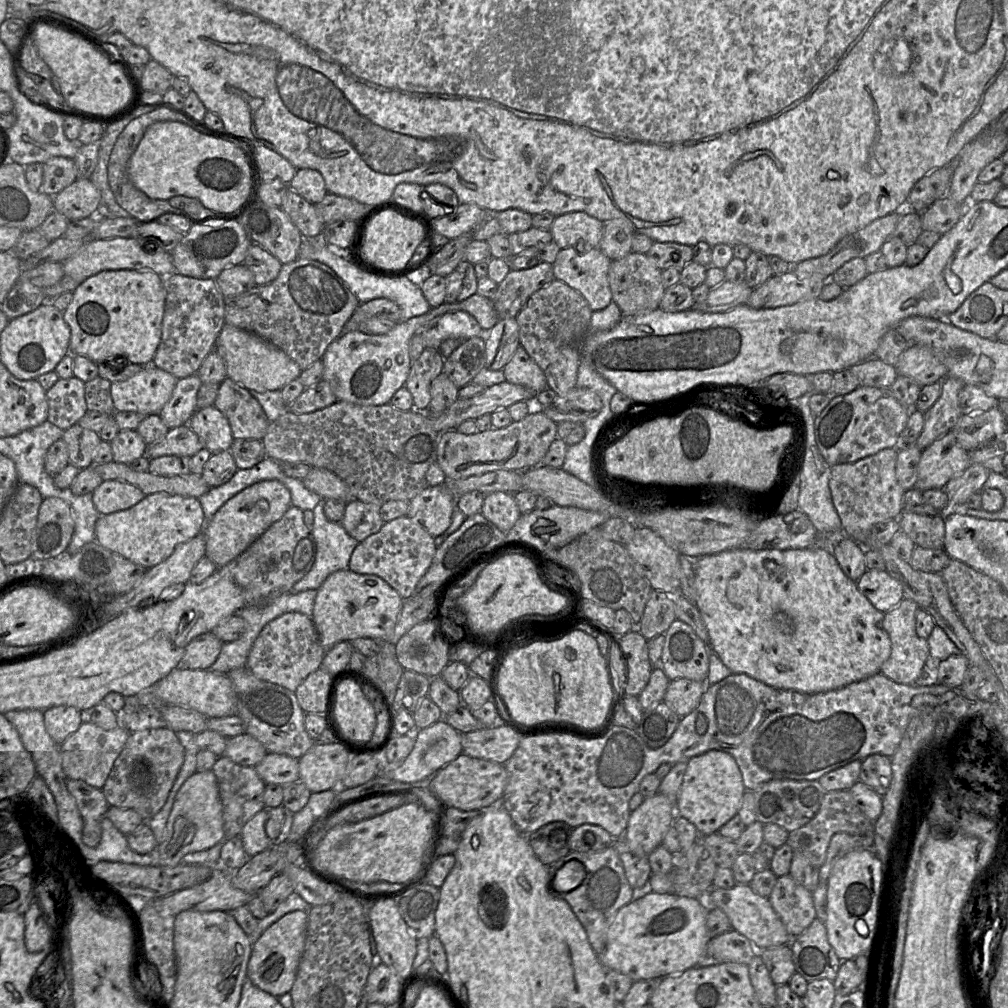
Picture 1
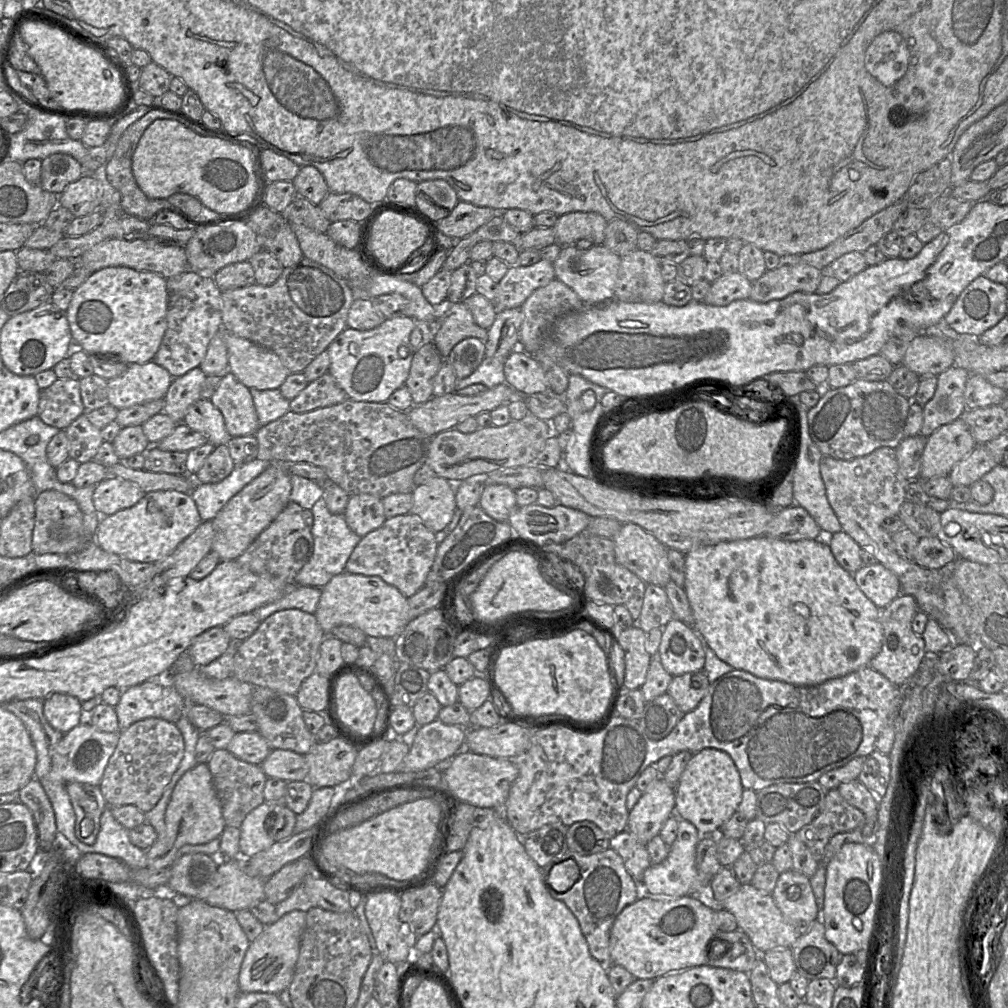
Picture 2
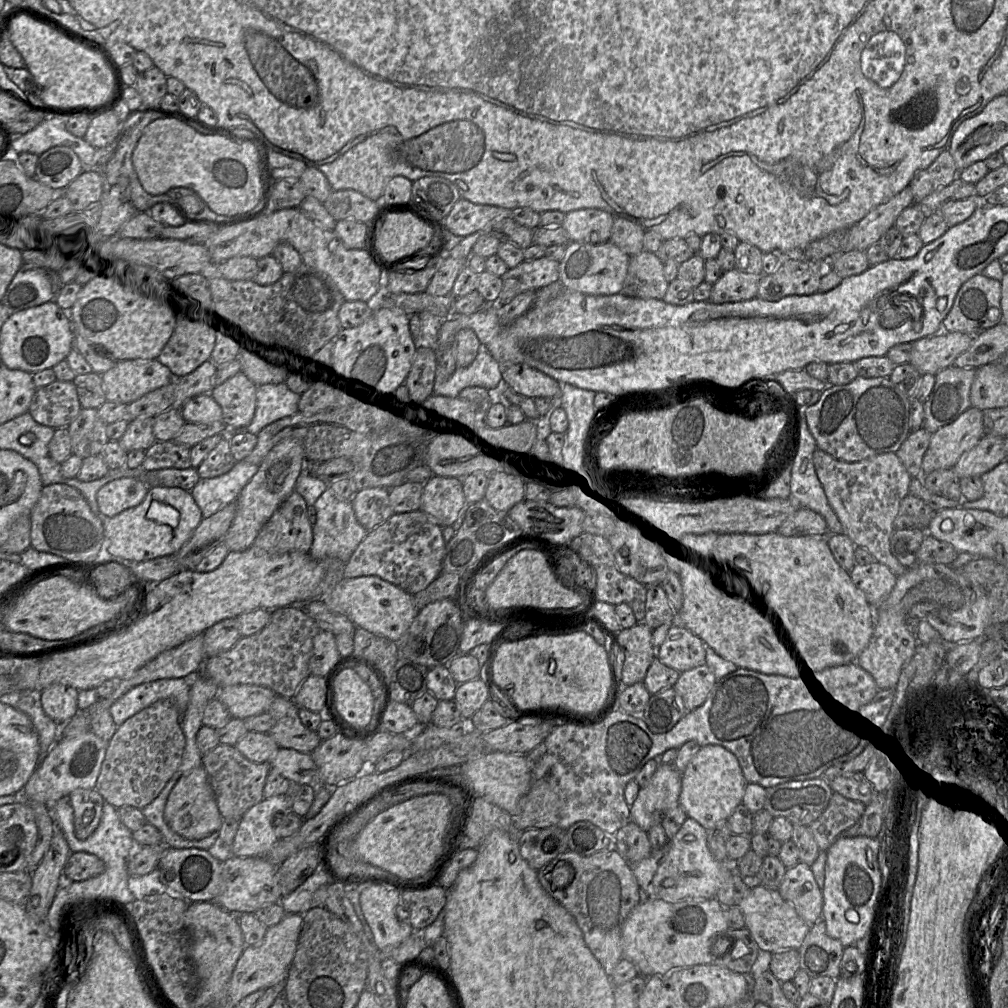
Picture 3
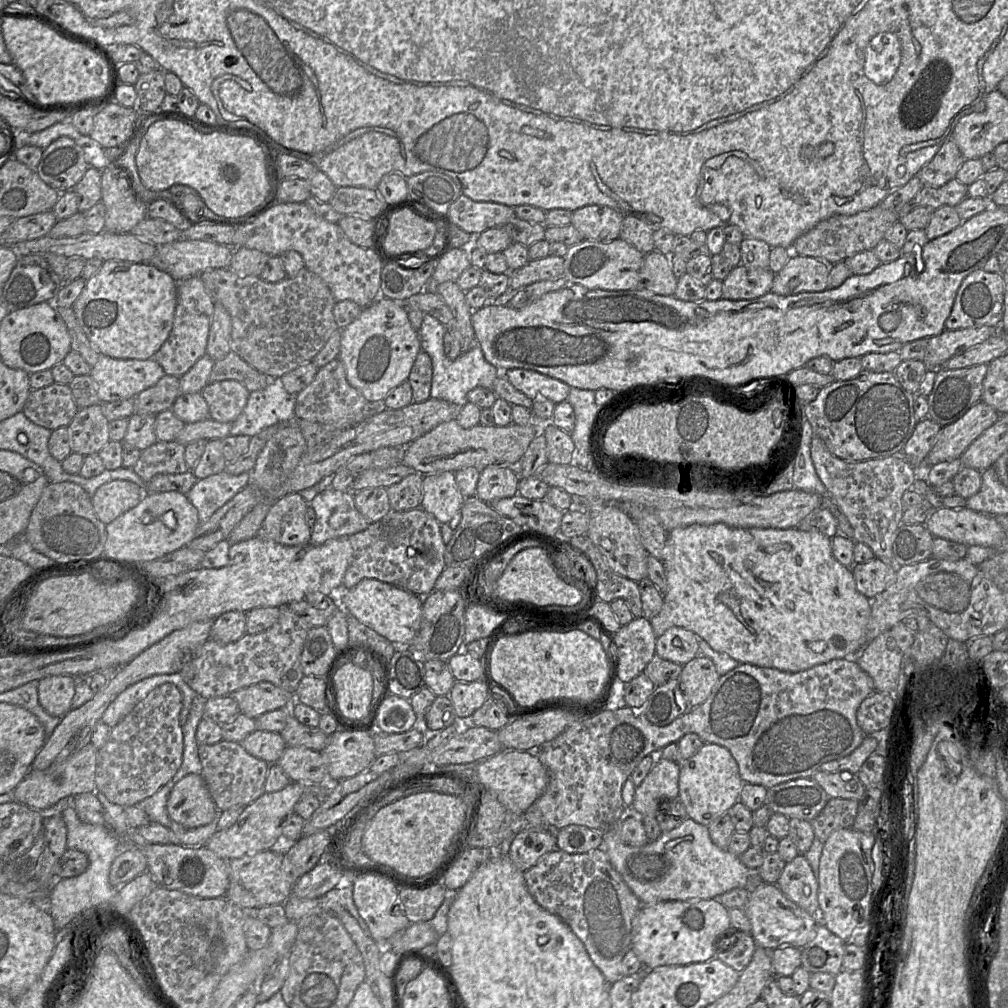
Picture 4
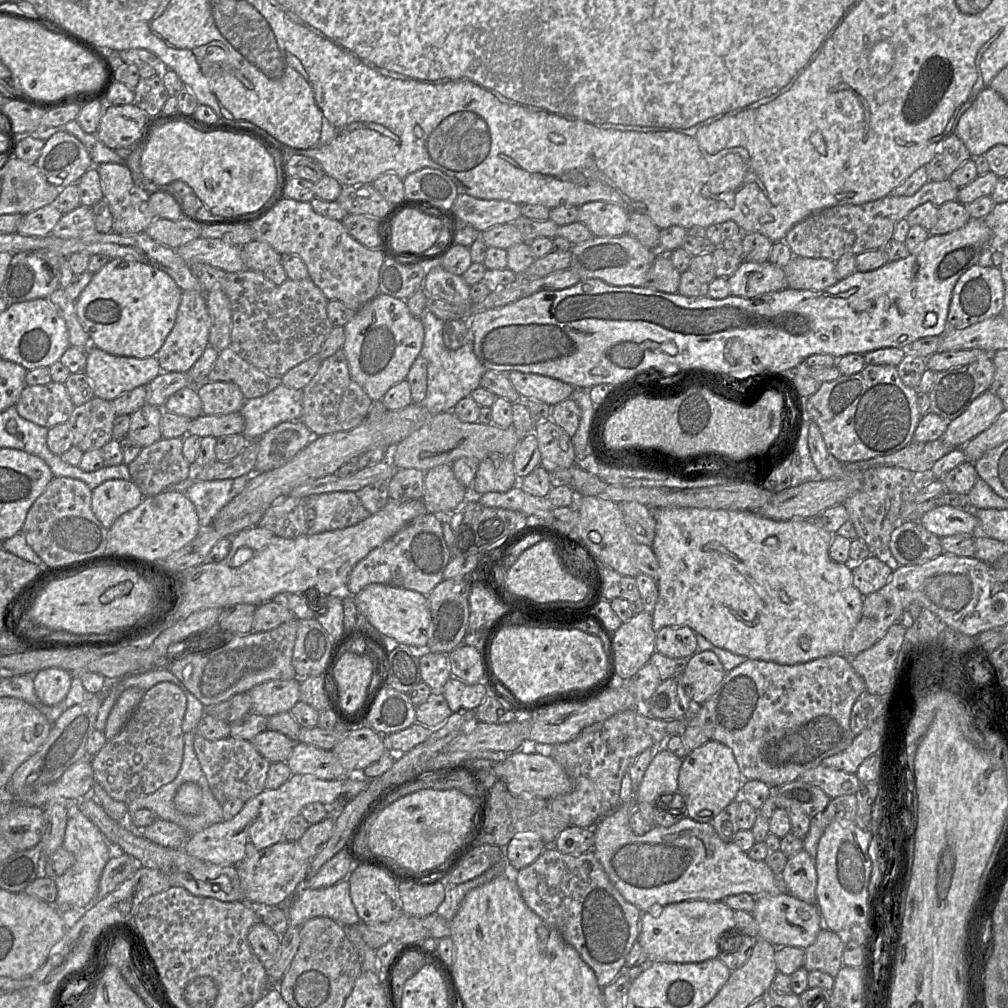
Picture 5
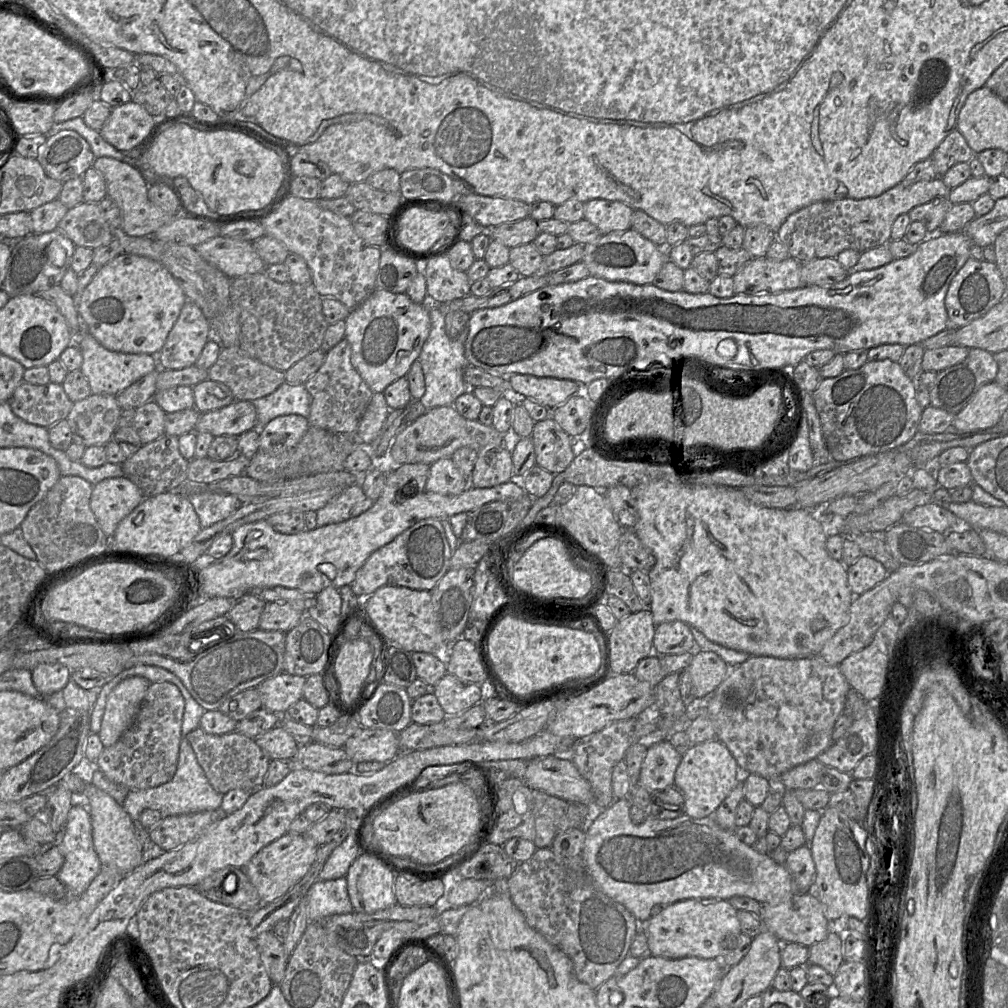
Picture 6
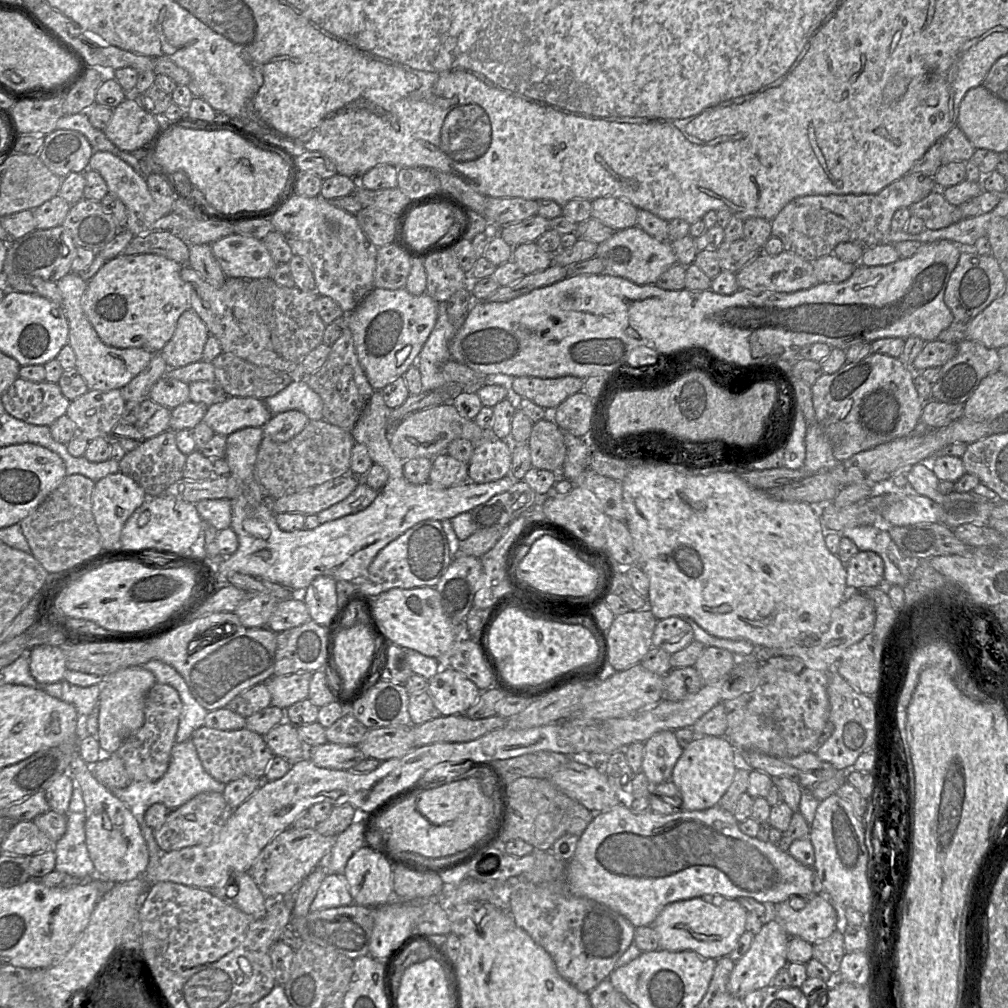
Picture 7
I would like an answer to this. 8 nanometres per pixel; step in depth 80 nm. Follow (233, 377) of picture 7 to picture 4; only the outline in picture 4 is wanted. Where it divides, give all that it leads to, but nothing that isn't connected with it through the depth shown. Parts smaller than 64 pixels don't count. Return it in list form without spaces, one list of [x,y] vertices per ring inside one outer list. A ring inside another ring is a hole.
[[[230,351],[225,358],[215,361],[210,373],[210,382],[222,380],[237,380],[252,393],[264,389],[272,379]]]

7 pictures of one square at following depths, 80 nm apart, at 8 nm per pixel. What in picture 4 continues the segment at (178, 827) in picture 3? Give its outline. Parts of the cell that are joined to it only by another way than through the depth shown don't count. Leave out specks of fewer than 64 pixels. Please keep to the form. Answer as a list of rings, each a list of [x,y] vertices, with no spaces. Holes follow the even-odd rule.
[[[188,774],[174,786],[167,801],[167,812],[173,821],[186,829],[213,821],[216,805],[202,775]]]

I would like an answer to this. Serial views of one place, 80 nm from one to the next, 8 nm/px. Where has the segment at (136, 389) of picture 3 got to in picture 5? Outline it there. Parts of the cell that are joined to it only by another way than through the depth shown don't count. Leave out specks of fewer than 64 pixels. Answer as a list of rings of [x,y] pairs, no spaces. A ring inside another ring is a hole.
[[[97,347],[86,350],[87,363],[85,374],[90,379],[96,397],[112,401],[119,395],[139,386],[147,386],[161,372],[159,361],[155,356],[135,358],[109,354]]]

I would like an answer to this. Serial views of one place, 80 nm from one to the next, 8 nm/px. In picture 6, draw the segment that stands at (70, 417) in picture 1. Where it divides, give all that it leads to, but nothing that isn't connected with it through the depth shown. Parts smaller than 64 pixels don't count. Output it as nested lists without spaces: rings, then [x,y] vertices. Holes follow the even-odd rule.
[[[22,381],[8,401],[13,413],[27,423],[50,428],[67,419],[74,404],[62,384]]]

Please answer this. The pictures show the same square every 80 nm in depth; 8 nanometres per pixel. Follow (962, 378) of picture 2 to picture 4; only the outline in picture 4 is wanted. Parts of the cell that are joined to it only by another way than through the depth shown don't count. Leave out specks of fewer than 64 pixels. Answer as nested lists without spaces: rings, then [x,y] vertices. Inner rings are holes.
[[[988,364],[960,369],[936,369],[933,388],[927,397],[928,418],[941,427],[955,422],[981,400]]]

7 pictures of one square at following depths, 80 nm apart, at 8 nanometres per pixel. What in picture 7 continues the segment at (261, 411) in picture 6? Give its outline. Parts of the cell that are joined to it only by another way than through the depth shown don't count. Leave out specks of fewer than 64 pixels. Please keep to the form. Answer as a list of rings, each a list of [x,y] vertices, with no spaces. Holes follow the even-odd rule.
[[[293,380],[283,390],[264,401],[272,415],[298,410],[310,420],[323,419],[323,401],[306,380]]]

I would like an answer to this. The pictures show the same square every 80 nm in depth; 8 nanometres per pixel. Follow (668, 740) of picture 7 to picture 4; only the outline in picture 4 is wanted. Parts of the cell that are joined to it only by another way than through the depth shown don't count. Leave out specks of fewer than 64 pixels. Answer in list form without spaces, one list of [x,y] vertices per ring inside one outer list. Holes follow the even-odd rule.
[[[657,755],[657,761],[636,787],[634,801],[629,813],[644,816],[656,816],[660,804],[679,796],[679,763],[666,760]]]

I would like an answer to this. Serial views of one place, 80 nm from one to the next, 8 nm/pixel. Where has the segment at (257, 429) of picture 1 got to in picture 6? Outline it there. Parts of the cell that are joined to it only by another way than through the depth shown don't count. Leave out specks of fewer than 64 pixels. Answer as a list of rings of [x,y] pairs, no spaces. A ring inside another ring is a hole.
[[[206,379],[193,386],[195,408],[200,412],[220,409],[235,398],[230,388],[222,382]]]

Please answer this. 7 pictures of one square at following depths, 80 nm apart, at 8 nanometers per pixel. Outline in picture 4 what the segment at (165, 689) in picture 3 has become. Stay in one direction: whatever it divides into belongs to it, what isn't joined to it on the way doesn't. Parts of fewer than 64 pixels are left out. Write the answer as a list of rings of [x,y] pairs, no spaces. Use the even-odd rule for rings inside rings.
[[[179,673],[154,675],[129,686],[110,703],[104,711],[101,721],[110,728],[115,727],[152,690],[165,683],[174,684],[182,694],[182,709],[179,716],[179,723],[183,727],[187,722],[196,693]]]

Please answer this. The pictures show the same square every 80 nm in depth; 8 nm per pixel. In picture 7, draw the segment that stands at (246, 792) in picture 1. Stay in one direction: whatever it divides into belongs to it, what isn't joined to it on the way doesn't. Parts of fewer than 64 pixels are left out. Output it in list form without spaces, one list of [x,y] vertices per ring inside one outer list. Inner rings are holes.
[[[202,726],[193,732],[191,741],[205,771],[225,785],[242,777],[264,780],[274,757],[263,736],[246,728],[223,731]]]

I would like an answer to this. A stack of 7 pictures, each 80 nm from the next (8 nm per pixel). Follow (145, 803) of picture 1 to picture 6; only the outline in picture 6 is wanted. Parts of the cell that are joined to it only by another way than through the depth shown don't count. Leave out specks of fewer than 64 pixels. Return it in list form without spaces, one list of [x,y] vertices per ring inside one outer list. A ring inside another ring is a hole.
[[[170,682],[151,683],[135,723],[114,745],[104,747],[94,767],[129,790],[145,790],[167,783],[177,769],[184,708],[185,701],[177,686]]]

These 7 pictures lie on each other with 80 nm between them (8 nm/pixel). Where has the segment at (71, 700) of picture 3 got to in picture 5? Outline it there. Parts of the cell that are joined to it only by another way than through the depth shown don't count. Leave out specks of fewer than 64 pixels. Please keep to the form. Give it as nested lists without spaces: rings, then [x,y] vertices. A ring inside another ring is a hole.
[[[45,668],[33,675],[34,689],[41,703],[54,706],[67,696],[72,675],[61,668]]]

